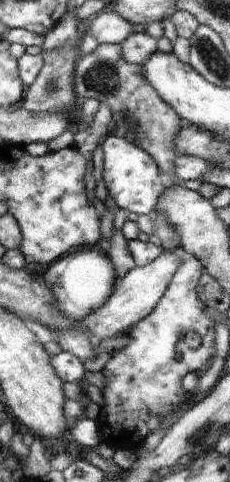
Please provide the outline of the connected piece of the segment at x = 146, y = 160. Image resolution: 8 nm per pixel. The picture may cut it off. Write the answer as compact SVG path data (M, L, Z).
M111 131L107 135L101 146L103 150L103 180L109 195L122 210L144 216L152 215L165 190L160 181L162 171L160 166L153 156L150 156L150 153L140 148L138 144Z

